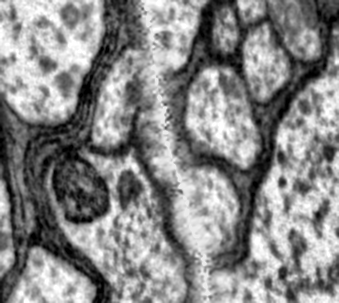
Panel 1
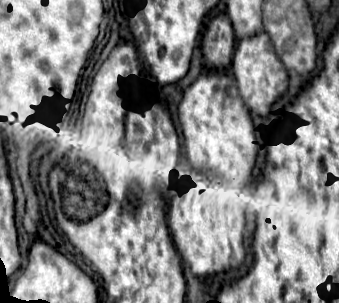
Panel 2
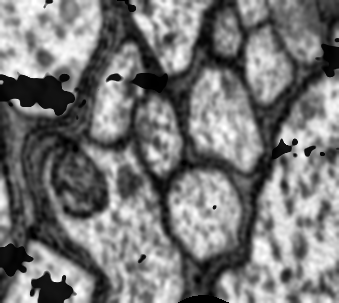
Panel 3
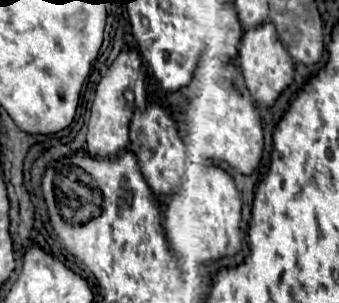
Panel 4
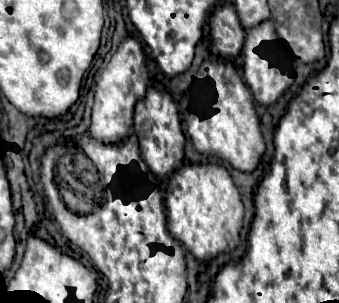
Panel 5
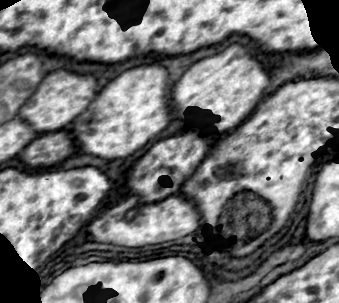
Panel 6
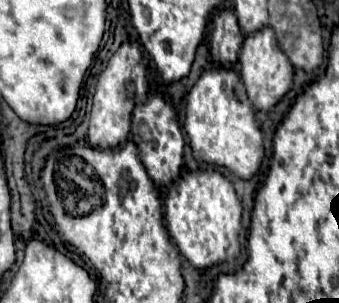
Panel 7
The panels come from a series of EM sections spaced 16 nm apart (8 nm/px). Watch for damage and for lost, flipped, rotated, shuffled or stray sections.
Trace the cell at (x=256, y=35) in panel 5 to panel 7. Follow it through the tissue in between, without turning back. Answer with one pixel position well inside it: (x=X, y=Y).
(x=264, y=70)

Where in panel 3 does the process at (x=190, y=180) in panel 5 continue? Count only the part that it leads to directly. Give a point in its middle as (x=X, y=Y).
(x=204, y=212)

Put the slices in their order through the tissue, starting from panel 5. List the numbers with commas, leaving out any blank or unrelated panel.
5, 3, 1, 7, 4, 6, 2

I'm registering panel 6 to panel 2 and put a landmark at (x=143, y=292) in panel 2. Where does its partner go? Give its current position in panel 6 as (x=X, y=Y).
(x=309, y=120)

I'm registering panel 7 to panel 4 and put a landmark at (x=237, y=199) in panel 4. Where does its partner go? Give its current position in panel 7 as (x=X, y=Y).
(x=236, y=206)

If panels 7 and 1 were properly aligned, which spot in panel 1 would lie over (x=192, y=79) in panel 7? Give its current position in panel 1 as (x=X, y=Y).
(x=190, y=74)

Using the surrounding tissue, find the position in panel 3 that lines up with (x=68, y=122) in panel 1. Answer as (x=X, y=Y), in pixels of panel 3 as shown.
(x=67, y=117)

